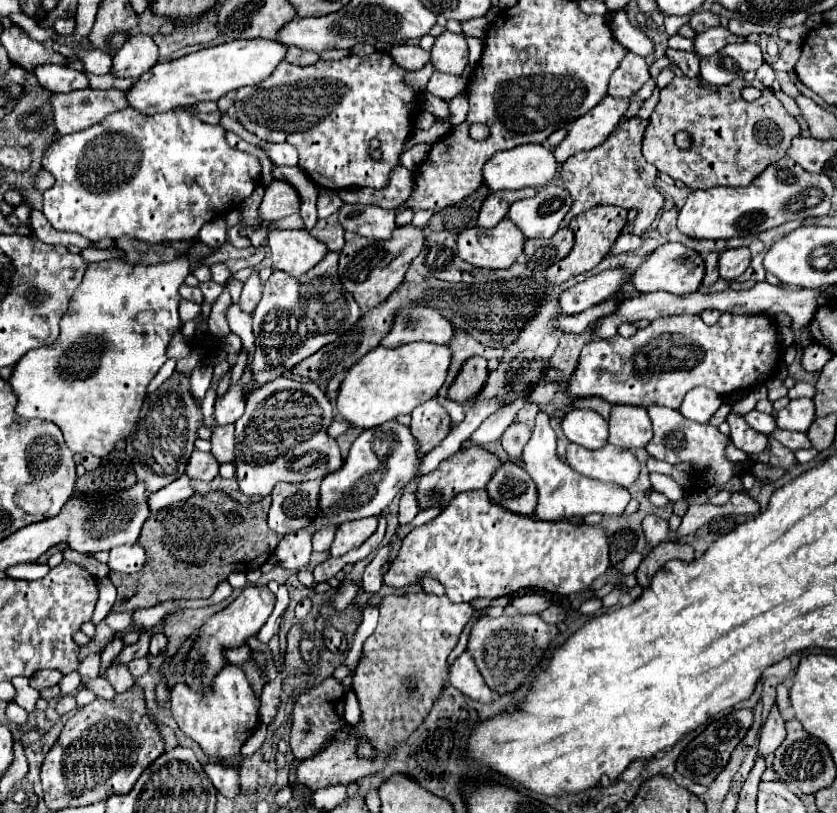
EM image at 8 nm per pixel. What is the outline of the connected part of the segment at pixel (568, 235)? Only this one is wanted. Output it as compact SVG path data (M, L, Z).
M570 226L560 228L552 238L526 240L524 254L528 258L530 270L546 270L548 266L560 262L574 246L574 234Z

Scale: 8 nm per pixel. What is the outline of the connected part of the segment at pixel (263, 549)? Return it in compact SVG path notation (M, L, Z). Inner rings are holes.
M208 492L150 514L138 538L148 556L144 568L136 574L108 574L118 590L112 610L134 612L136 608L152 608L168 598L208 598L230 572L258 570L274 554L278 542L266 522L268 506L270 498L240 506L222 492ZM226 510L238 510L244 516L244 524L230 524L224 518Z

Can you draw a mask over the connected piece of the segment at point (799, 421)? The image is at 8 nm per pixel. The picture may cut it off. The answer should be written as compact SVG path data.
M810 398L790 400L790 404L776 414L776 420L782 430L806 432L814 420L814 402Z

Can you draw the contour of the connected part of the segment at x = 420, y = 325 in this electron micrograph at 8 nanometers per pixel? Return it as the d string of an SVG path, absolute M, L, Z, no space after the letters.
M406 306L406 310L396 312L396 324L388 332L388 336L380 342L384 348L398 348L408 342L434 342L434 344L448 344L448 340L454 336L452 322L444 318L438 310L430 306Z

